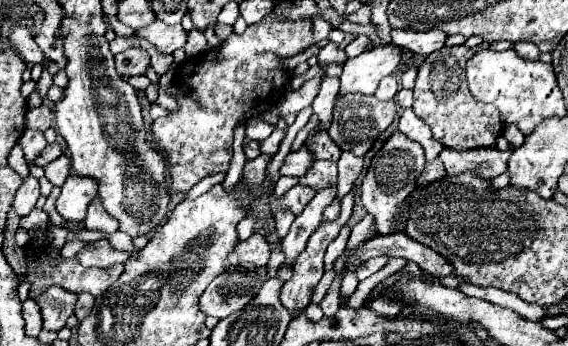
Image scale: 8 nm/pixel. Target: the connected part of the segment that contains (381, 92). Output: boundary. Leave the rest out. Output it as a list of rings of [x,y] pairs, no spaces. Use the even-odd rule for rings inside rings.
[[[389,75],[389,77],[381,79],[381,83],[379,83],[377,91],[375,91],[375,97],[377,97],[377,99],[383,99],[383,101],[387,101],[387,99],[395,99],[397,91],[399,91],[397,79],[395,79],[393,75]]]

